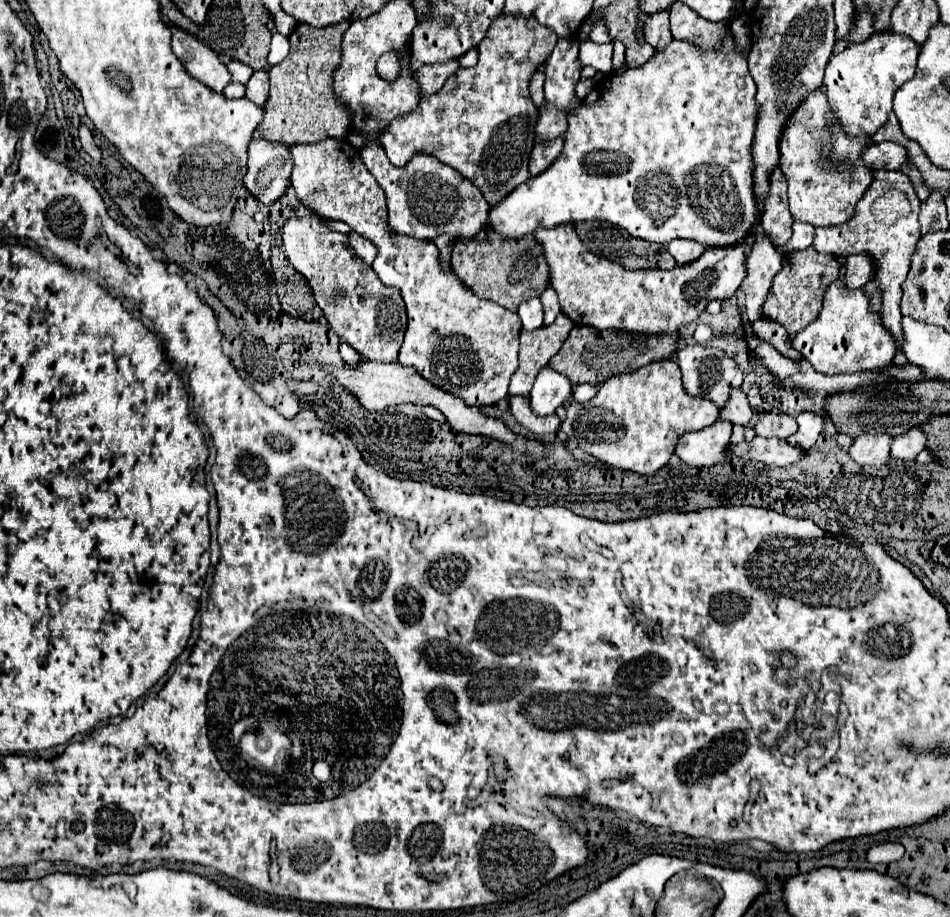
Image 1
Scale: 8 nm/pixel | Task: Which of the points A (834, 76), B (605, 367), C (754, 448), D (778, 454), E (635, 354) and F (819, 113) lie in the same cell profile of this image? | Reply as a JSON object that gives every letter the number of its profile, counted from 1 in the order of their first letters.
{"A":1,"B":2,"C":3,"D":3,"E":2,"F":4}

